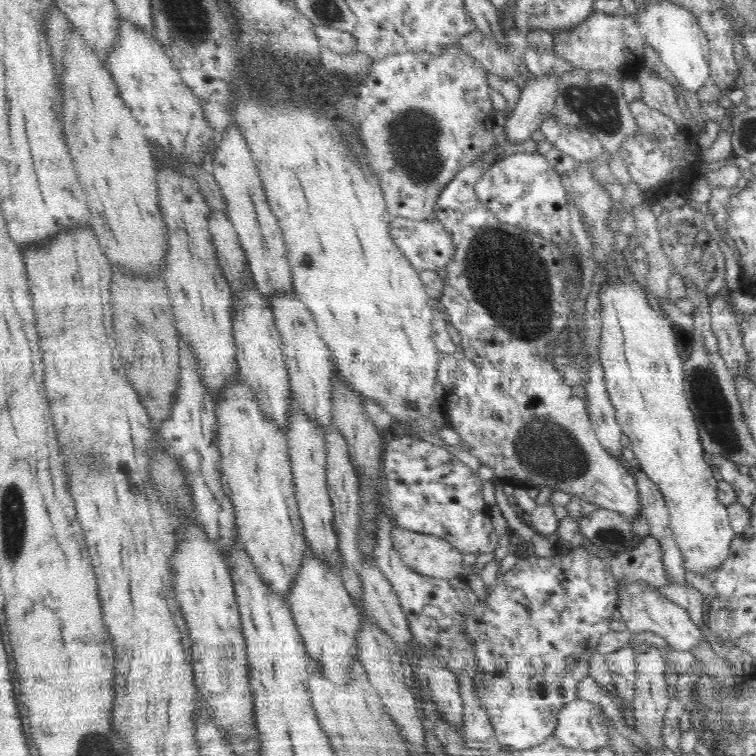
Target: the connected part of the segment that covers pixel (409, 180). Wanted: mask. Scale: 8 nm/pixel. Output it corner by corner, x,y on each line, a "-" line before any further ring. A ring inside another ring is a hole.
458,44
448,47
448,50
442,52
442,54
429,54
424,51
395,53
374,61
366,80
359,84
358,88
350,88
339,98
335,104
336,110
338,114
342,115
344,121
348,121
350,125
355,126
355,134
357,134
363,148
367,150
367,164
379,179
379,185
382,188
384,199
386,199
388,210
393,215
400,218
411,218
412,220
430,221
430,217
432,217
432,220
436,220
434,206
440,193
444,191
444,188
464,166
474,162
478,154
488,150
492,144
497,142
496,136
492,133
492,129
496,127
496,116
494,116
494,106
490,99
490,93
494,90
494,86
489,84
488,76
489,74
480,65
480,62
477,62
472,56
464,52

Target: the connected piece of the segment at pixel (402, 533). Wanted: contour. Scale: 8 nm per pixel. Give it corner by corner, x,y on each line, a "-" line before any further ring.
394,525
392,541
403,564
424,576
453,580
465,567
464,554
440,538

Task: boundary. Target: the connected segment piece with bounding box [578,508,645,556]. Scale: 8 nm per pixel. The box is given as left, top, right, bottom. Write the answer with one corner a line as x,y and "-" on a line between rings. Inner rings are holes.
599,508
578,519
583,537
614,556
637,548
645,538
634,536
632,524
616,511

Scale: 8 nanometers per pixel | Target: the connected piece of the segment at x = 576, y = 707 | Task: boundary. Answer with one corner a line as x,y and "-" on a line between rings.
576,698
564,704
557,718
554,735
560,744
574,750
600,750
603,746
609,747
610,730
607,726
610,720
605,716
600,705

